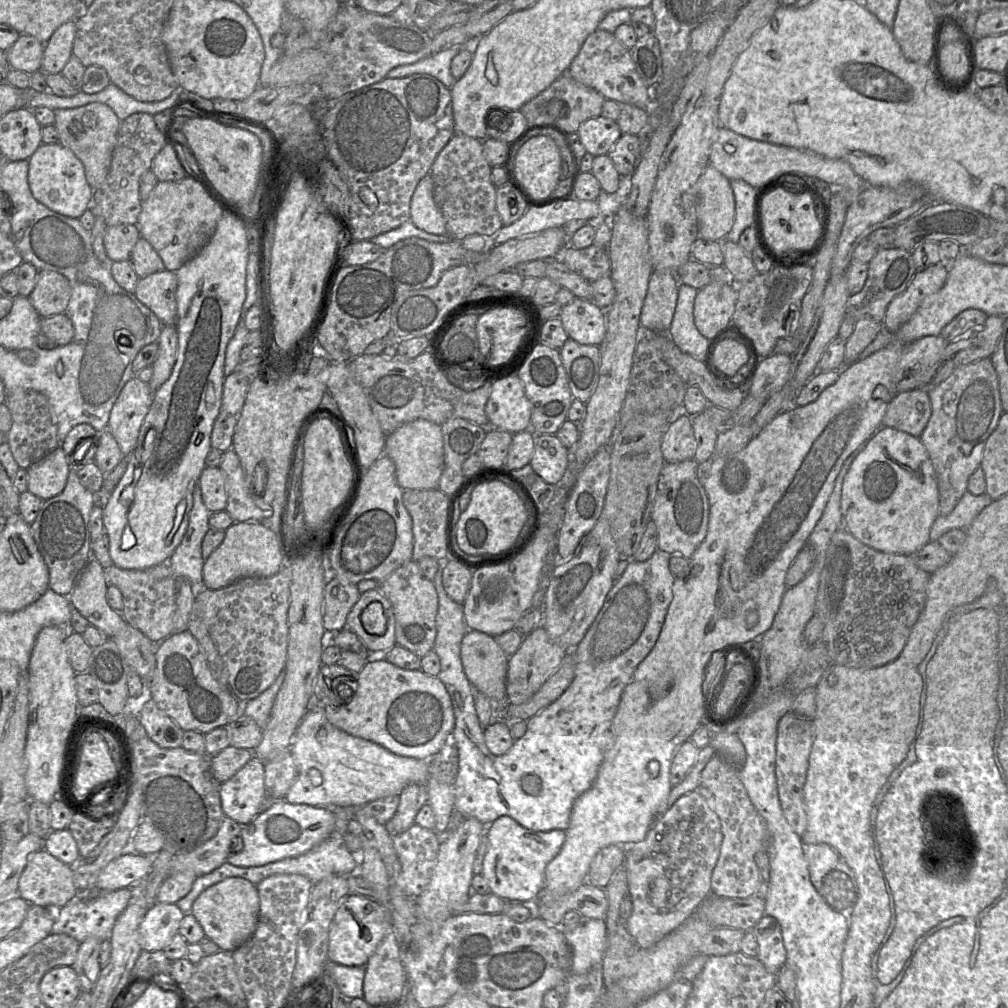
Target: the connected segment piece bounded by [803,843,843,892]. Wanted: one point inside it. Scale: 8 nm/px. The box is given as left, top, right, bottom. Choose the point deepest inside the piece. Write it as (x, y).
(821, 858)

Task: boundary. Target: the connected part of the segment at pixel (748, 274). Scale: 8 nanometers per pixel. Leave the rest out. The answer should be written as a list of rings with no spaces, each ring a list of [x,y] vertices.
[[[727,238],[720,242],[724,256],[723,266],[730,272],[735,284],[745,283],[759,273],[750,253],[746,252],[739,243],[731,242]]]

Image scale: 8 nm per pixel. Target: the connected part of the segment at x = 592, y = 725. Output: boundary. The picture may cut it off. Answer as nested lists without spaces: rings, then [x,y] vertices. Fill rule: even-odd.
[[[657,549],[646,561],[629,561],[625,572],[606,595],[594,622],[574,649],[575,675],[570,686],[556,701],[527,721],[524,736],[502,756],[492,755],[485,744],[484,728],[479,723],[474,705],[474,687],[464,673],[460,657],[462,639],[468,631],[463,606],[447,596],[442,584],[444,562],[441,563],[433,579],[438,596],[433,651],[440,662],[437,677],[450,696],[455,719],[451,740],[458,751],[458,771],[453,784],[454,809],[465,818],[476,818],[485,826],[501,816],[508,816],[534,832],[567,829],[575,801],[593,785],[605,754],[613,744],[612,722],[622,693],[632,681],[638,665],[651,652],[661,632],[673,599],[675,577],[669,569],[670,557],[671,554]]]

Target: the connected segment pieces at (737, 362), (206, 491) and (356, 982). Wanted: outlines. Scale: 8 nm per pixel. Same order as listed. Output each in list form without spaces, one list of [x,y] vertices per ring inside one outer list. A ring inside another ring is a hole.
[[[729,335],[714,349],[712,364],[724,377],[731,378],[751,355],[751,347],[744,337]]]
[[[205,467],[200,475],[199,486],[204,505],[209,512],[226,509],[226,478],[219,467]]]
[[[328,962],[325,977],[347,999],[363,998],[365,966],[344,966]]]

